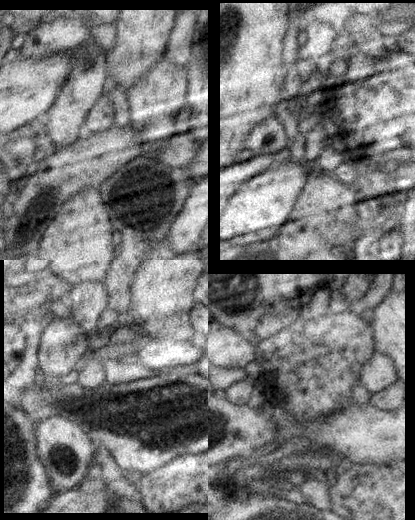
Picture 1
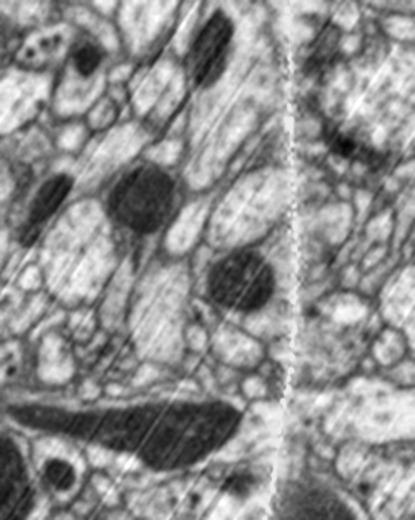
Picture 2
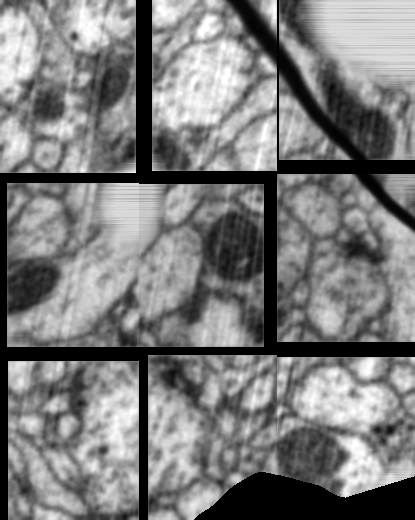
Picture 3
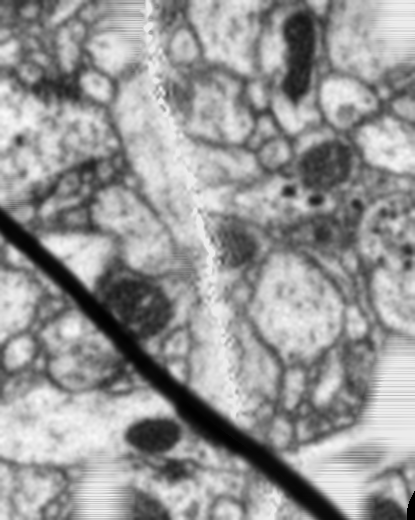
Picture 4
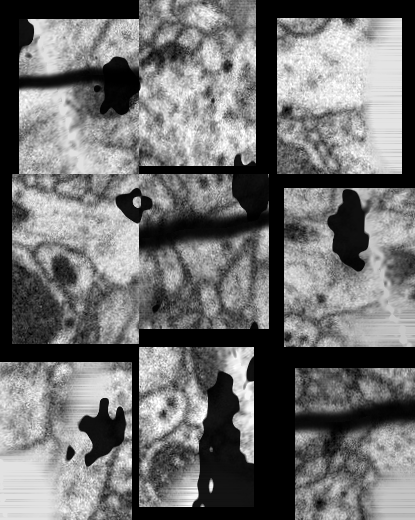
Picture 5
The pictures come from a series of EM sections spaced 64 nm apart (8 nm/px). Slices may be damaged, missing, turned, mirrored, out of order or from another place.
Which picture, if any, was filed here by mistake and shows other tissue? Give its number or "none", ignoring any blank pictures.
none

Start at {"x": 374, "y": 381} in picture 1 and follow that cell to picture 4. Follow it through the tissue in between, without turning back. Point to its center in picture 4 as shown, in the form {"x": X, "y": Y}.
{"x": 18, "y": 351}

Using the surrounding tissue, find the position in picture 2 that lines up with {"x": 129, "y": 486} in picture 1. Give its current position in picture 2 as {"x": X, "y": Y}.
{"x": 126, "y": 503}

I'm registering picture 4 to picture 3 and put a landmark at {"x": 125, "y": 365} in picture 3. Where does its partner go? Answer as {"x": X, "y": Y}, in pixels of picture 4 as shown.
{"x": 66, "y": 150}

